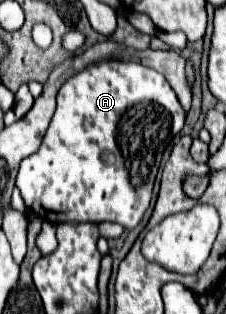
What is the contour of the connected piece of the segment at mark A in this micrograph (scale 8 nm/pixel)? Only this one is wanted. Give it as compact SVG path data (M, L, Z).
M103 60L71 76L57 94L57 110L41 148L27 156L17 174L17 188L27 208L39 218L61 222L117 222L133 230L149 208L155 174L165 146L181 132L185 110L163 74L137 62Z

